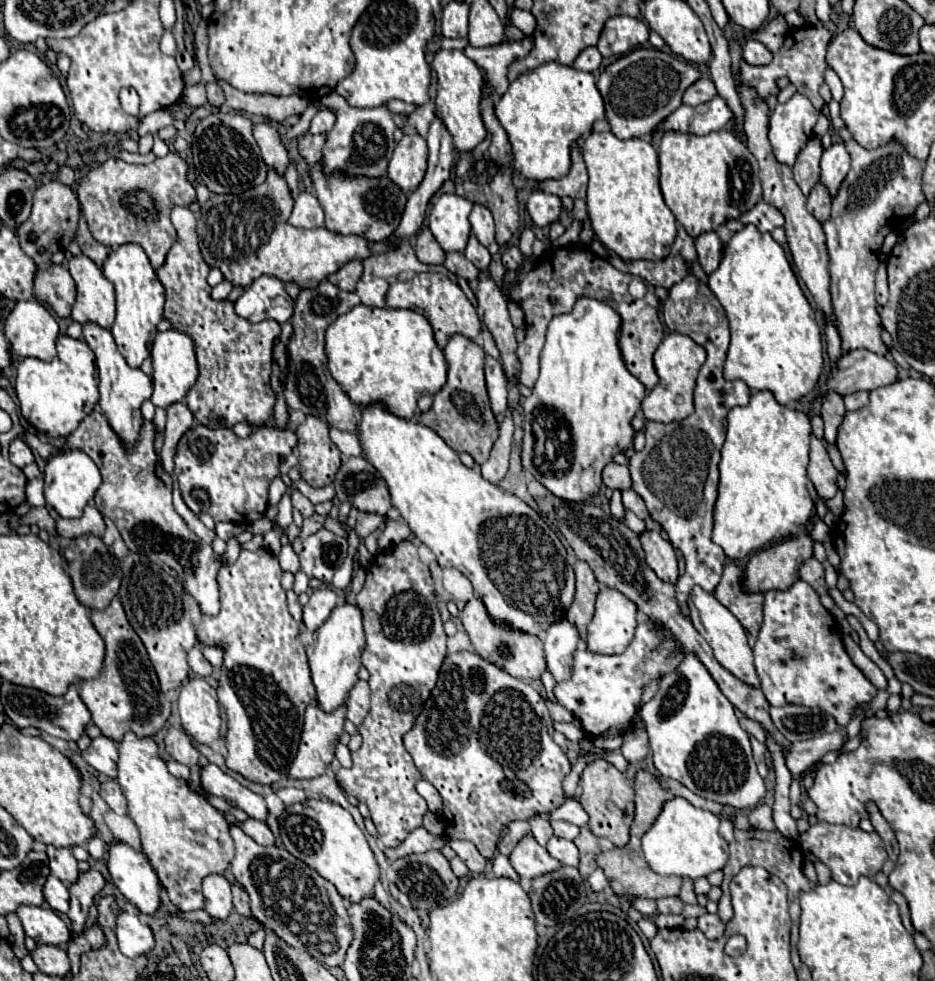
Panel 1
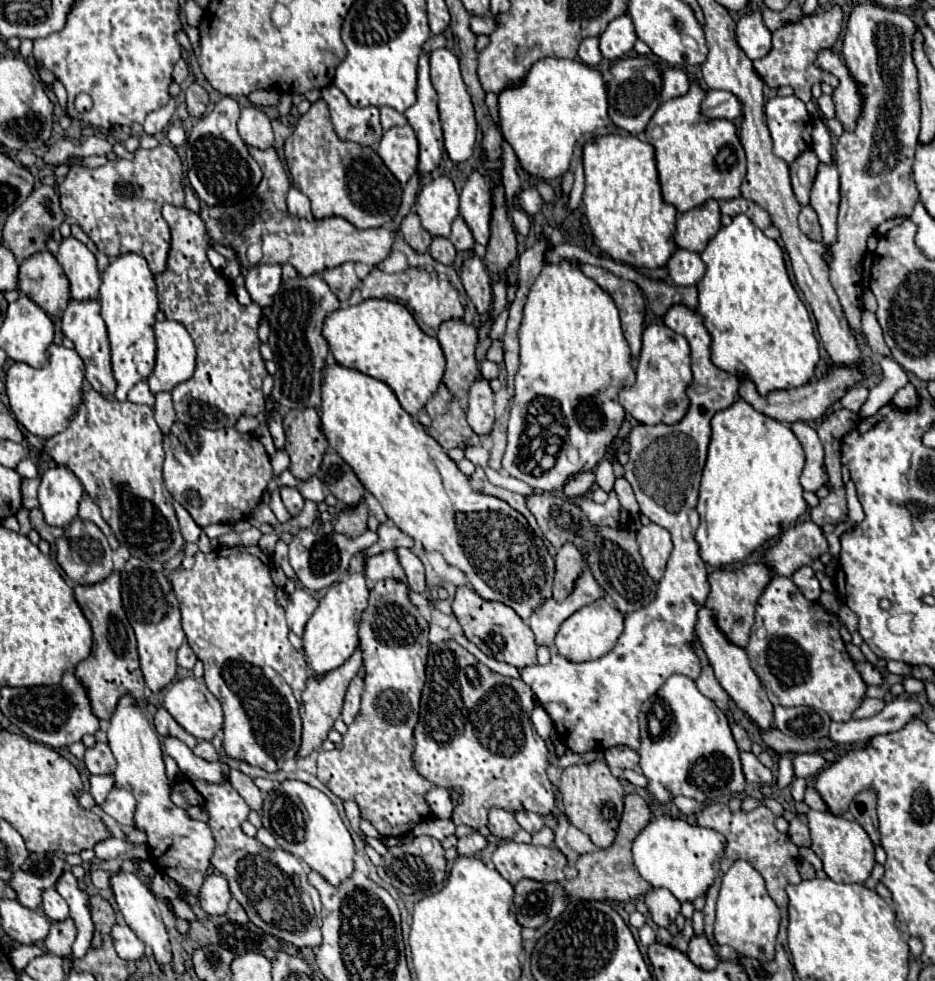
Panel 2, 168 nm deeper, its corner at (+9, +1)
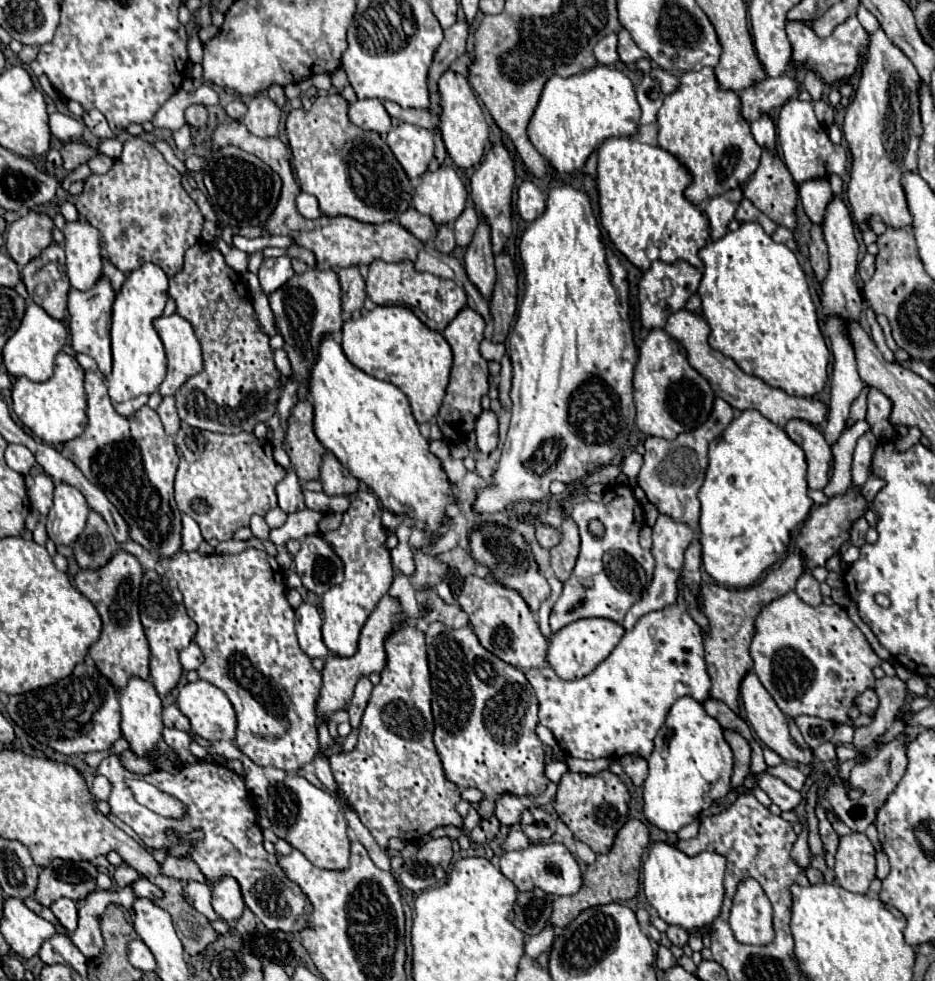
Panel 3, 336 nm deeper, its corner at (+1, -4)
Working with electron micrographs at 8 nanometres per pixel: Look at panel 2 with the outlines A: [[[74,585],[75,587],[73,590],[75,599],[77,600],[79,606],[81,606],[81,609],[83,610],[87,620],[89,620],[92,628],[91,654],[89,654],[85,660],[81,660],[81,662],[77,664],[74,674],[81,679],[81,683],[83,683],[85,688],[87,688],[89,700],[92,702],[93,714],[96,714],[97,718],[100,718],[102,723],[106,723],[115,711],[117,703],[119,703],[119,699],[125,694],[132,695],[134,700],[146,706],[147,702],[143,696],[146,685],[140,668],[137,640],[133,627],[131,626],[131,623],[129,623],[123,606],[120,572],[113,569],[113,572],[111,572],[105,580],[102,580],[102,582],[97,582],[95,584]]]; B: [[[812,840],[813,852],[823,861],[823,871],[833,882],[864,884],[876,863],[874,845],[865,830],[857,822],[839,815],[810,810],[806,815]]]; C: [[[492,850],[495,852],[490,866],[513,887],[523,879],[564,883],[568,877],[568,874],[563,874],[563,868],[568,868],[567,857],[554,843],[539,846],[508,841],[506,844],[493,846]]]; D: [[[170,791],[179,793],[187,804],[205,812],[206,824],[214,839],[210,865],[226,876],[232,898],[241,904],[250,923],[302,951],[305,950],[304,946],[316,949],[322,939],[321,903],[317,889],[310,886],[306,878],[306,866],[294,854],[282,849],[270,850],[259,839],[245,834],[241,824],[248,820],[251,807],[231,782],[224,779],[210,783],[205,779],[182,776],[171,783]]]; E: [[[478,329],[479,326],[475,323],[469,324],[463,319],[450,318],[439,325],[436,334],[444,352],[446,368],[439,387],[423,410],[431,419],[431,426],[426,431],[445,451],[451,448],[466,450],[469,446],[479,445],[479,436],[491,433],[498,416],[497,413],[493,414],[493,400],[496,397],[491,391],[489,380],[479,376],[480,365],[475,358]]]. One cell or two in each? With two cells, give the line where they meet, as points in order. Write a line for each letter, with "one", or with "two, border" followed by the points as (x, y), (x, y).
A: one
B: one
C: one
D: one
E: two, border (480, 378), (468, 390), (466, 407), (466, 421), (472, 431), (478, 436)

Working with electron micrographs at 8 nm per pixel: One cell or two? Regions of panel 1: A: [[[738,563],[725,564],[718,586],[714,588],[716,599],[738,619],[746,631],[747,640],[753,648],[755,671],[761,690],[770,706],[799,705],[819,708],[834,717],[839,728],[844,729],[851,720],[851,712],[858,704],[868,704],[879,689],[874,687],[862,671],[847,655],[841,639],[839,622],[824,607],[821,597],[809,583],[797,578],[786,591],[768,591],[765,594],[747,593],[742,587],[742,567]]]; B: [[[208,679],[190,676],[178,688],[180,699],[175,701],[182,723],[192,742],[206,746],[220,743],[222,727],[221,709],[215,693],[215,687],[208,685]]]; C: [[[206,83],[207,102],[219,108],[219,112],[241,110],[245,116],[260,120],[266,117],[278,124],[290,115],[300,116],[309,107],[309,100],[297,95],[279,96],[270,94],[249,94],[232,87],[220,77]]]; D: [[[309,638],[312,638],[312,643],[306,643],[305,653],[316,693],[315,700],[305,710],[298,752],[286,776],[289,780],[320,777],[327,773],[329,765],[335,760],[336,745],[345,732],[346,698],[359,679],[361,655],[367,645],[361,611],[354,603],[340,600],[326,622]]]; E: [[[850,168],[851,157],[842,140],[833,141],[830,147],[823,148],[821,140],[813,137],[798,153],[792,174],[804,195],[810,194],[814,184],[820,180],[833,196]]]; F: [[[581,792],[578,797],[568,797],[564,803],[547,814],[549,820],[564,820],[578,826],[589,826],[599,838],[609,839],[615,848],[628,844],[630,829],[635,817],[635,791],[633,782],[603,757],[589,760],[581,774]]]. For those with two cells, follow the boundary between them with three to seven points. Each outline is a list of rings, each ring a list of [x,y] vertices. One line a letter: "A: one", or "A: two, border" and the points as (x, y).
A: two, border (763, 594), (761, 625), (758, 628), (753, 647)
B: one
C: two, border (214, 82), (221, 88), (225, 99), (218, 107)
D: two, border (314, 701), (327, 713), (342, 705), (344, 706)
E: two, border (824, 148), (819, 161), (819, 179)
F: two, border (578, 797), (579, 804), (588, 815), (587, 825)

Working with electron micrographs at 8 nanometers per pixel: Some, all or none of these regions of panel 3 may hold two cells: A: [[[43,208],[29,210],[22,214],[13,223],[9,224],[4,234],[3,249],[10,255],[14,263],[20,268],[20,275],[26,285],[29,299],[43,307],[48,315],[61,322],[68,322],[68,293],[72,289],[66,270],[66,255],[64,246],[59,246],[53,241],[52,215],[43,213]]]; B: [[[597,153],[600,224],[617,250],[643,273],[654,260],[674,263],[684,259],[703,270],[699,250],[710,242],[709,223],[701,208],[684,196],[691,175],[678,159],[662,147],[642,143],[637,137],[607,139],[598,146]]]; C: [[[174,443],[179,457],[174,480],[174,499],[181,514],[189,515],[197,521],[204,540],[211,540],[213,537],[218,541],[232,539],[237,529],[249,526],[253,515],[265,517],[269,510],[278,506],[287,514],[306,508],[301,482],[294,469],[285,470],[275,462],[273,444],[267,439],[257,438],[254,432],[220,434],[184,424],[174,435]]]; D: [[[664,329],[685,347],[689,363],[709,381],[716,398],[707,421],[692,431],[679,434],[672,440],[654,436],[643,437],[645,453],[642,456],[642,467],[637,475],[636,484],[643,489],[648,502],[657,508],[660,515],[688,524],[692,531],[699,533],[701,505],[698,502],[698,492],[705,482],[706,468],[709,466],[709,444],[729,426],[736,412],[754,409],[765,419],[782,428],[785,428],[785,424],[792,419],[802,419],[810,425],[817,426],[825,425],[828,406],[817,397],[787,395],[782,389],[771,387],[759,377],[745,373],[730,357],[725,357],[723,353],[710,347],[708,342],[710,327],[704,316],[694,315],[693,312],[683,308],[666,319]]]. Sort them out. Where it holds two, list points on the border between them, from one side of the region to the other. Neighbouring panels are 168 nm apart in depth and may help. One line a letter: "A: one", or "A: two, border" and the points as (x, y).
A: two, border (53, 242), (37, 256), (21, 269)
B: one
C: two, border (287, 470), (285, 476), (275, 486), (278, 505)
D: two, border (716, 397), (720, 396), (723, 398), (736, 411)

